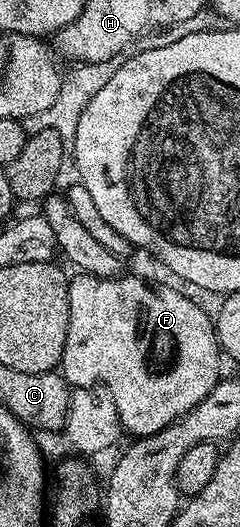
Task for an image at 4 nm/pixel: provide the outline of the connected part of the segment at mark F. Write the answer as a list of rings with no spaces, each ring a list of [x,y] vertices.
[[[84,273],[74,274],[69,279],[69,324],[67,325],[67,345],[63,349],[61,358],[60,374],[64,375],[70,388],[91,387],[100,385],[106,387],[115,401],[115,409],[119,413],[119,421],[126,432],[130,431],[130,436],[144,437],[147,435],[157,435],[165,427],[171,427],[178,419],[184,417],[188,411],[195,409],[207,393],[222,378],[221,359],[223,352],[217,342],[217,328],[214,320],[196,303],[193,299],[188,299],[181,291],[176,291],[173,287],[152,287],[149,283],[144,283],[141,279],[136,279],[128,273],[122,274],[116,279],[100,279],[94,275]]]

